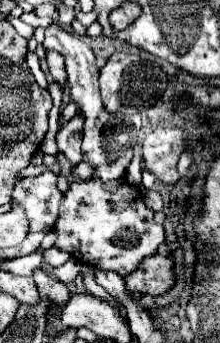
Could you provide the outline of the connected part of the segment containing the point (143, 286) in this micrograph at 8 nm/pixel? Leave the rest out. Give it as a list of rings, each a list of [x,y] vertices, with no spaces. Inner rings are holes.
[[[150,255],[142,259],[140,267],[132,271],[128,277],[124,277],[126,291],[134,297],[140,297],[144,293],[162,295],[174,285],[172,265],[172,259],[162,255]]]

